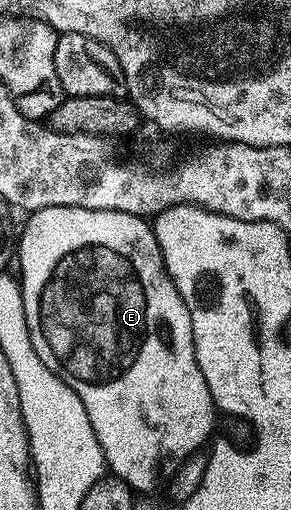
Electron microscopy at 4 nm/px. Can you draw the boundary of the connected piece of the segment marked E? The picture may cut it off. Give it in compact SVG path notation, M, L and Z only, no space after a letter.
M47 207L41 211L31 212L27 219L28 224L25 225L24 232L21 235L19 232L18 235L18 278L32 347L38 353L42 365L46 365L50 373L66 381L66 385L70 385L70 389L78 393L82 405L86 405L86 413L90 417L90 425L94 425L94 433L104 454L107 470L117 475L124 484L132 488L133 492L152 491L156 487L156 478L160 475L160 455L164 459L183 461L197 454L201 450L200 446L213 438L212 430L215 429L218 418L216 403L212 400L212 394L206 385L206 377L202 377L202 369L198 369L192 322L186 309L186 301L182 301L174 281L168 276L156 234L152 231L152 224L147 218L125 211L81 207Z

